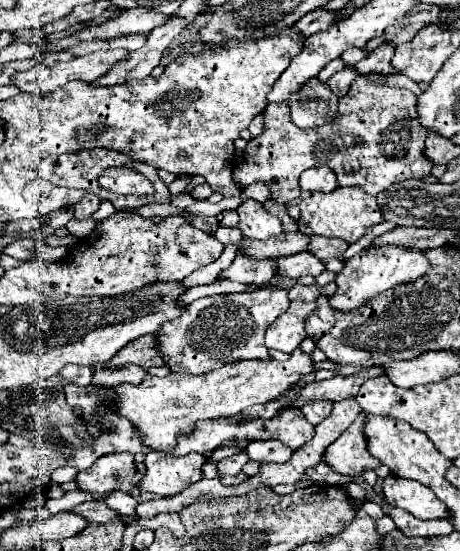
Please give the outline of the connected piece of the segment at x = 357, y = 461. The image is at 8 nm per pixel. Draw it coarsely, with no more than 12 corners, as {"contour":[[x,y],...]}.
{"contour":[[366,414],[326,448],[334,472],[360,476],[380,462],[366,448]]}

